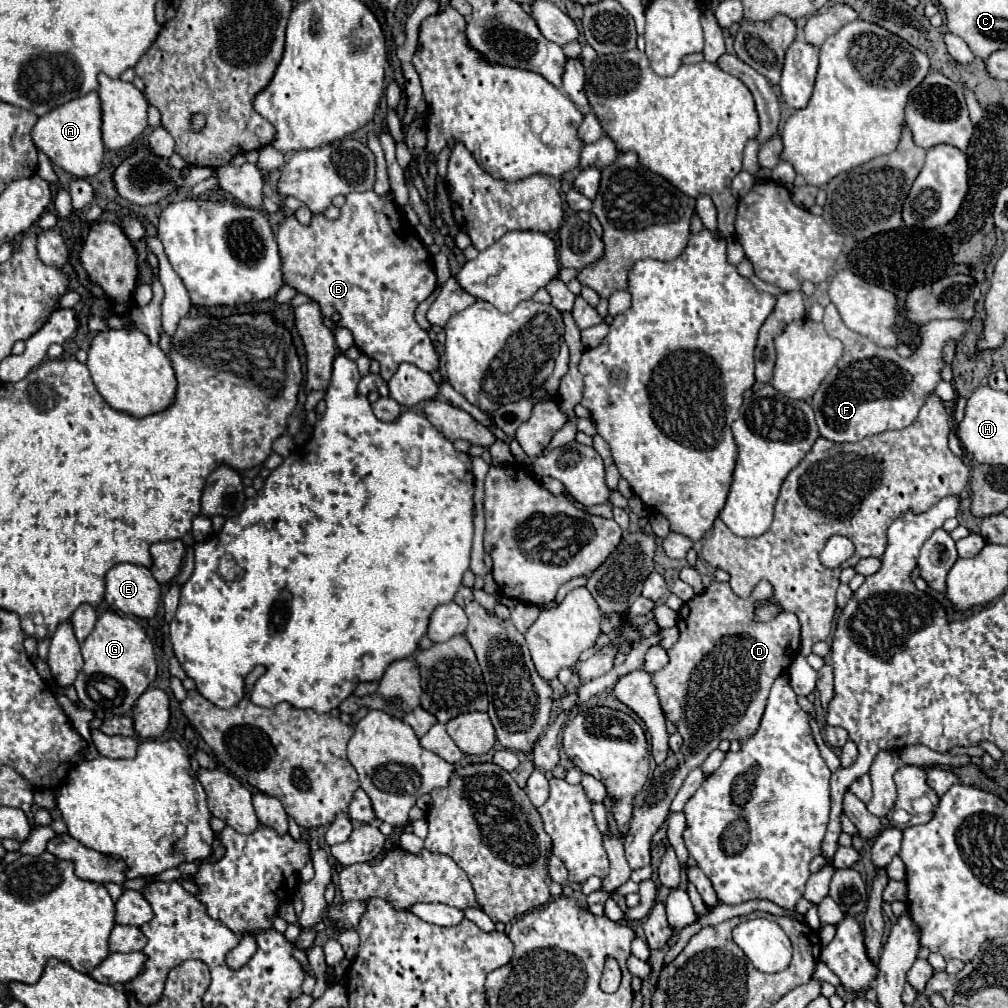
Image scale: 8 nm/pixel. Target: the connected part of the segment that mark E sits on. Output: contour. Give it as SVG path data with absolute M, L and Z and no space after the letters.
M116 564L106 574L106 602L128 616L152 618L158 610L160 584L146 566Z

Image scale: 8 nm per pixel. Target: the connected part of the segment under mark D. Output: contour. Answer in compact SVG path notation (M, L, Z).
M761 580L748 598L738 598L730 584L712 582L704 594L680 608L680 640L668 650L670 662L654 674L654 684L662 710L684 738L684 746L656 766L652 780L634 798L628 832L622 836L626 860L632 870L650 864L650 840L666 820L670 802L688 772L702 766L708 754L718 748L720 740L728 738L742 742L758 730L774 680L798 656L800 620L794 614L780 612L768 622L758 622L754 618L755 603L772 594L772 585L766 580Z

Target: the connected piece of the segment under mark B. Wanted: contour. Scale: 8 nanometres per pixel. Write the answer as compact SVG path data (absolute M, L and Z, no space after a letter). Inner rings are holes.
M374 190L350 192L350 194L346 194L346 202L344 202L342 212L340 212L340 216L338 216L336 220L326 220L322 214L314 214L314 216L312 216L312 222L310 222L308 226L304 226L304 224L300 224L294 216L286 216L286 218L280 222L280 226L278 226L276 240L278 240L280 256L284 258L284 282L286 282L288 286L296 288L300 294L308 296L310 300L318 302L318 306L320 306L320 310L322 310L322 318L324 318L322 322L324 322L326 328L330 328L332 332L334 332L336 328L348 328L348 330L352 332L352 336L354 336L354 344L356 344L368 358L380 362L380 376L384 378L384 382L388 382L388 380L392 378L392 374L396 372L396 368L398 368L402 362L416 364L416 366L418 366L420 370L424 370L424 372L438 370L438 354L436 354L436 350L434 350L434 344L430 342L428 332L422 330L422 328L418 326L418 322L414 320L414 310L416 310L416 306L418 306L420 302L424 302L424 300L432 294L432 290L434 290L434 286L436 286L434 262L432 262L432 256L430 256L428 248L420 242L416 230L404 220L404 214L402 214L402 210L398 208L398 204L396 204L396 200L394 200L394 192L388 192L388 194L384 194L384 196L378 196ZM334 314L340 314L340 320L338 320L336 324L334 324L334 320L332 320Z

